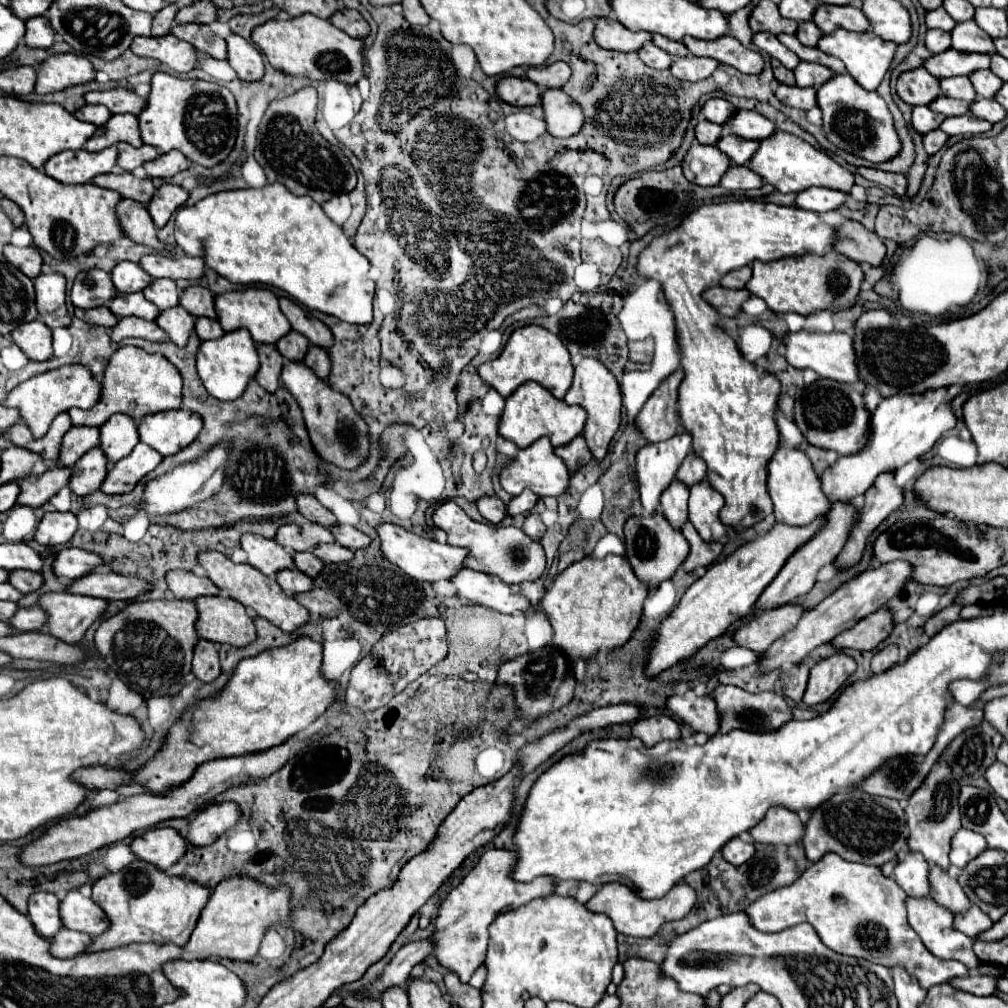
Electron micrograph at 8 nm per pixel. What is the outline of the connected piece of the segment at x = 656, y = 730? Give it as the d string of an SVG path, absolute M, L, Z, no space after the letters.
M666 714L642 718L632 724L632 736L640 738L646 746L654 746L662 740L678 740L680 738L680 726L674 718Z

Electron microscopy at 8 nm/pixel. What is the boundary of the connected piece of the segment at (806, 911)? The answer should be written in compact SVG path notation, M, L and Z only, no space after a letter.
M826 854L820 862L812 864L794 884L772 890L770 894L764 894L756 902L752 902L746 908L746 916L748 916L750 924L762 932L780 932L788 926L808 922L814 926L816 934L820 936L824 946L828 946L830 950L844 954L844 956L854 956L854 958L878 962L886 968L904 966L914 978L918 978L918 982L926 990L936 986L936 984L950 982L952 978L968 976L968 970L966 970L966 966L962 966L962 962L950 962L950 960L934 958L934 954L930 954L922 946L922 940L918 938L918 934L914 934L914 930L910 930L910 924L906 922L904 902L906 902L906 892L892 878L882 876L880 868L872 868L872 866L866 866L860 862L848 862L836 854Z

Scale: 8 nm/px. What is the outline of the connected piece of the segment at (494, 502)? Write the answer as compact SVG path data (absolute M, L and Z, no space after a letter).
M486 496L486 498L480 498L480 500L476 502L476 506L478 506L482 518L488 520L490 524L500 524L500 522L508 516L506 506L504 506L504 502L502 502L498 496Z

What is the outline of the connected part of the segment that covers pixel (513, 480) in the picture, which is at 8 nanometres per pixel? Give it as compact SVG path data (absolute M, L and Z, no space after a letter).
M540 438L538 442L530 444L528 448L518 450L516 456L512 458L512 462L500 470L500 486L512 496L518 496L518 492L522 492L524 488L530 488L540 498L560 496L562 492L566 492L568 480L570 480L570 474L568 474L564 462L554 454L554 446L550 444L548 438Z

